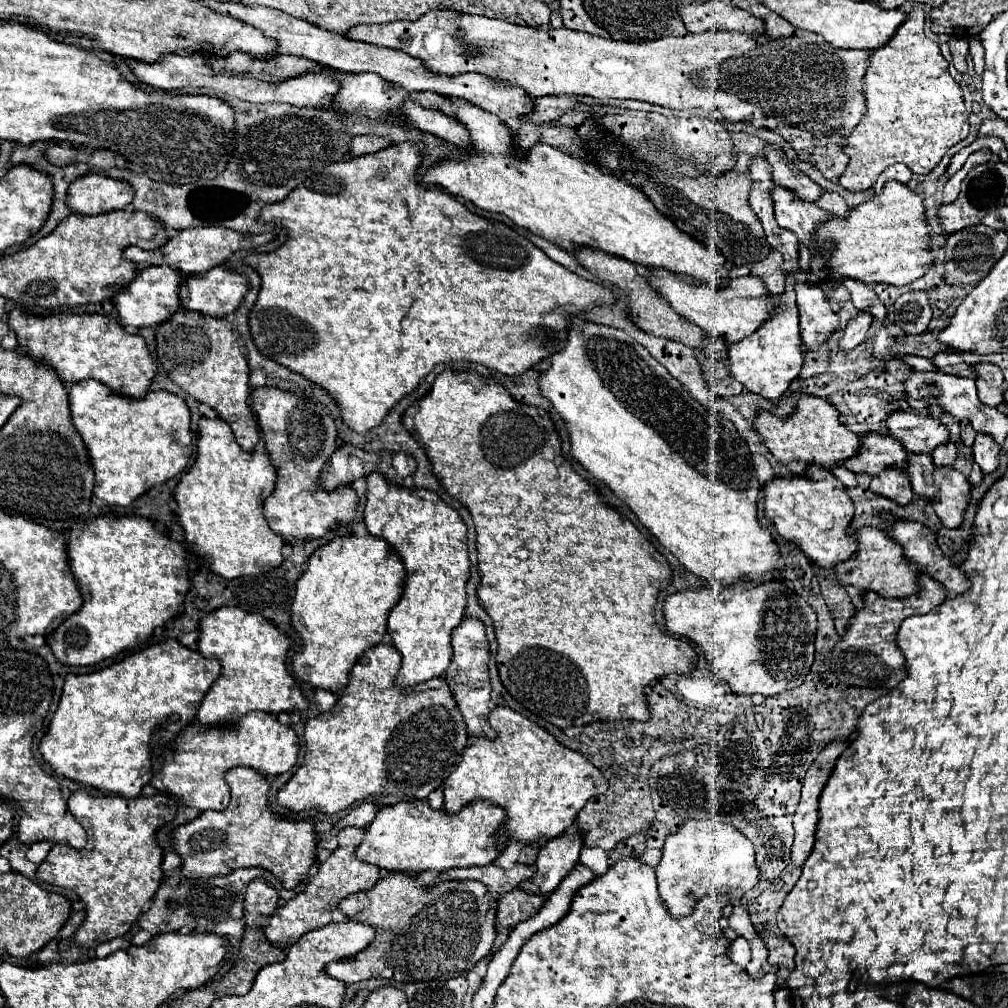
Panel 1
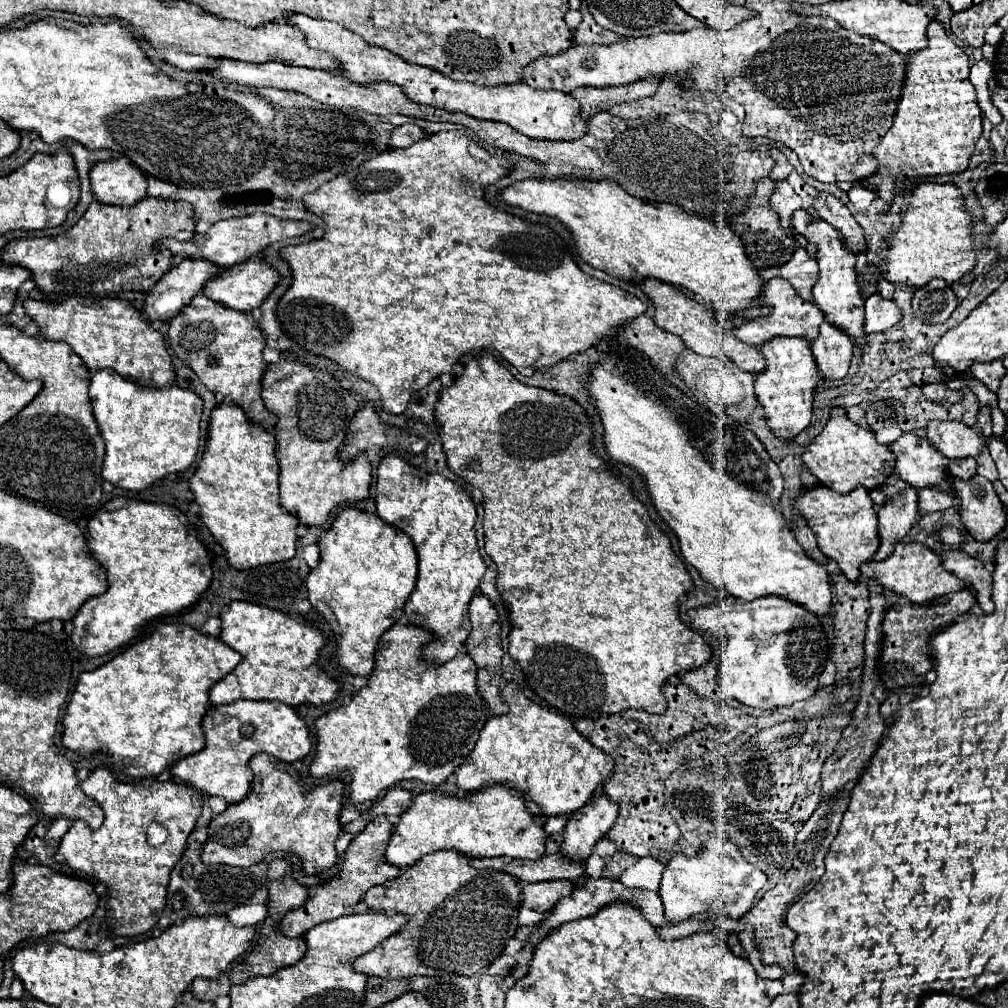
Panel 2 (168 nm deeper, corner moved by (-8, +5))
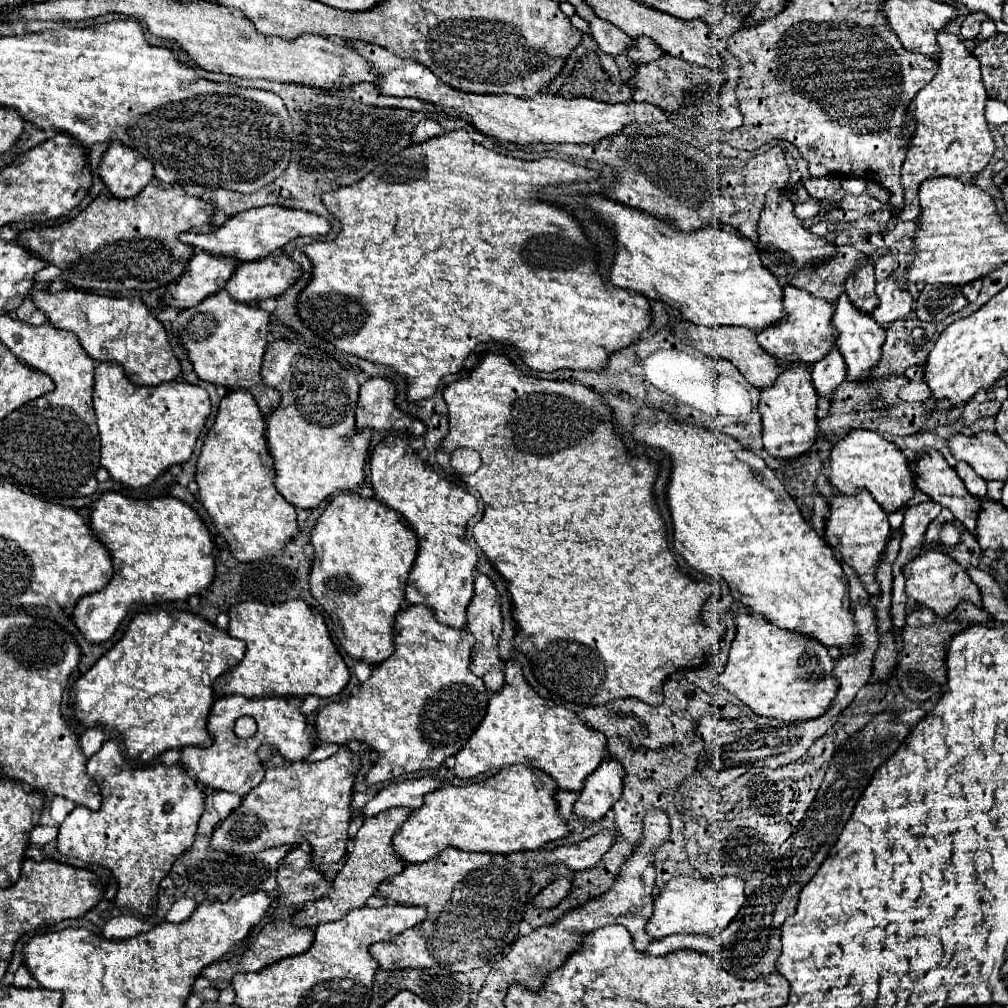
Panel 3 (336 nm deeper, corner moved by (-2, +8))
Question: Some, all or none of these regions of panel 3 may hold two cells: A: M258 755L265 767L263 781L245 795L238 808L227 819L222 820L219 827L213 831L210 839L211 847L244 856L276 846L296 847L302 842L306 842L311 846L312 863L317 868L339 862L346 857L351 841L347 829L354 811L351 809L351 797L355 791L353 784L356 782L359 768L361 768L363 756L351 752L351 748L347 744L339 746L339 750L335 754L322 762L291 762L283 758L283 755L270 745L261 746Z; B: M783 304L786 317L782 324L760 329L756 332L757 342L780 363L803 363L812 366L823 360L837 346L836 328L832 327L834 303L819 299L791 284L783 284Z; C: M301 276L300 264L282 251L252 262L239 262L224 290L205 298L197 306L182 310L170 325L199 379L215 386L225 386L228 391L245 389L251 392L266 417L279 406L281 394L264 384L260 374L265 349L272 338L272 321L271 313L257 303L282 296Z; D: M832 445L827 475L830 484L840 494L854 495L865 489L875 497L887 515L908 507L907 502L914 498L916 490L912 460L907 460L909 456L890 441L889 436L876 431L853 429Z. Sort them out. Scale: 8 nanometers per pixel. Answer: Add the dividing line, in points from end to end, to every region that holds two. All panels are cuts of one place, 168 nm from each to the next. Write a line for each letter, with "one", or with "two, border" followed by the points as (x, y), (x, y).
A: one
B: one
C: two, border (224, 290), (239, 301), (245, 303), (254, 302), (256, 304)
D: one

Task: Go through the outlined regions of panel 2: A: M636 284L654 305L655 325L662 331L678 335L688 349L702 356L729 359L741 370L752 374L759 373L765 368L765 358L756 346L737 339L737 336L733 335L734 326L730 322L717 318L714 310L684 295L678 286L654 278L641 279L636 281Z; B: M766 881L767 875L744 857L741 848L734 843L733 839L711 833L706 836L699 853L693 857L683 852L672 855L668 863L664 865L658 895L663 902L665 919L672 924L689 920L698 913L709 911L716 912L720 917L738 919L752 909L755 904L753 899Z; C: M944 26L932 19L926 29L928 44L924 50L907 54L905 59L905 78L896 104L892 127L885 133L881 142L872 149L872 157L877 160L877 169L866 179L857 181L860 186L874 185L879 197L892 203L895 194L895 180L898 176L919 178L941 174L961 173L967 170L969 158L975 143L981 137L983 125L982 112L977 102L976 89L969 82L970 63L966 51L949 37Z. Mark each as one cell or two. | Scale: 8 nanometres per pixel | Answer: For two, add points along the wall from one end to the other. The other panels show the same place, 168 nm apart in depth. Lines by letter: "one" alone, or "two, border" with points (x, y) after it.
A: one
B: one
C: one

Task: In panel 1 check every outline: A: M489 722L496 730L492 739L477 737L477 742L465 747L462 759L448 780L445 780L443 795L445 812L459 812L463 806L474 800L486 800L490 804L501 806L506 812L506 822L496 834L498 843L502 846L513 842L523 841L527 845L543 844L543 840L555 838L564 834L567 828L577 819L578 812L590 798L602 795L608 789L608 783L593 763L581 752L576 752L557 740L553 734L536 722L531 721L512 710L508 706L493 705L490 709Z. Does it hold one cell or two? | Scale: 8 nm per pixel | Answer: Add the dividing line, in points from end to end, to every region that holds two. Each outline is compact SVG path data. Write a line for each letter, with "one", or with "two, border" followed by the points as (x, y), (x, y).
A: one

